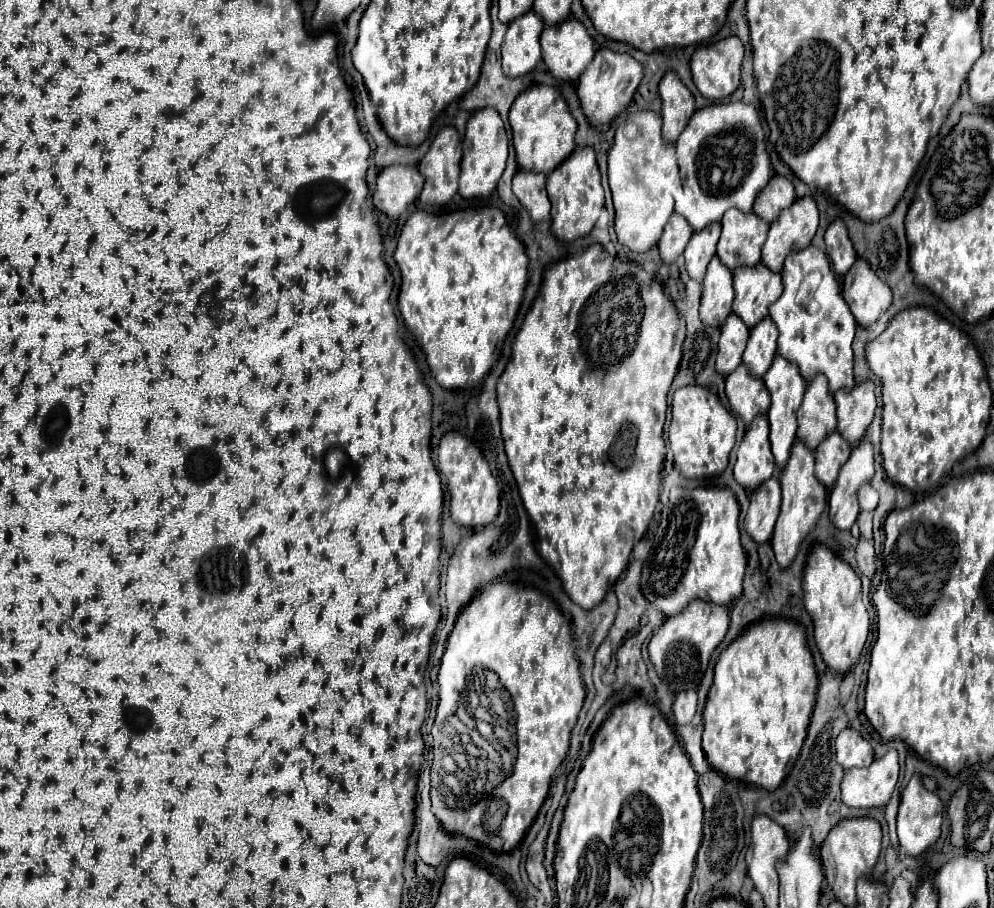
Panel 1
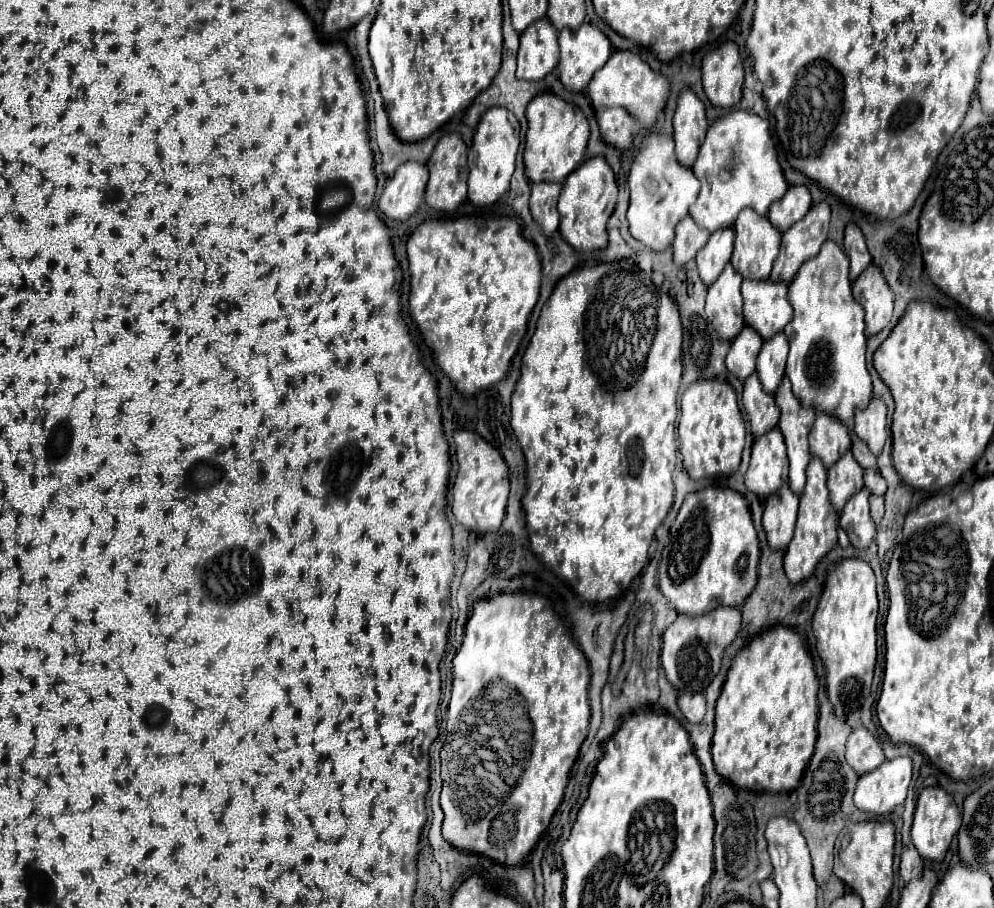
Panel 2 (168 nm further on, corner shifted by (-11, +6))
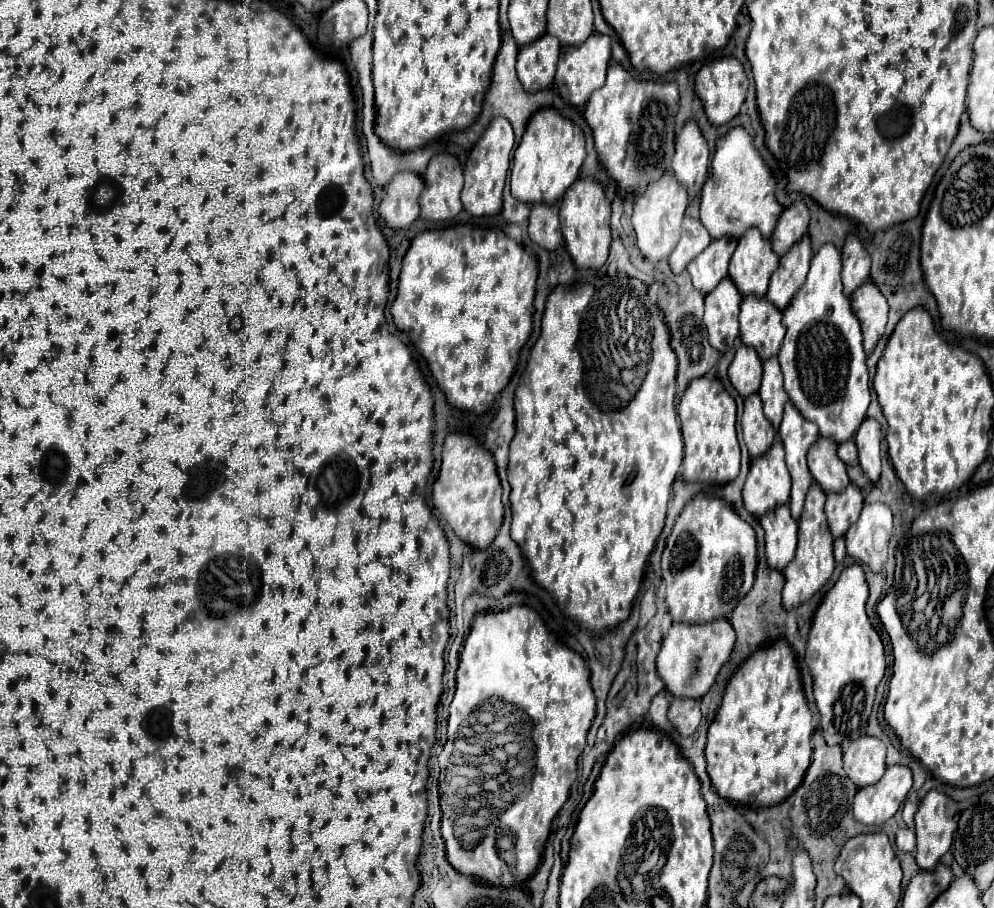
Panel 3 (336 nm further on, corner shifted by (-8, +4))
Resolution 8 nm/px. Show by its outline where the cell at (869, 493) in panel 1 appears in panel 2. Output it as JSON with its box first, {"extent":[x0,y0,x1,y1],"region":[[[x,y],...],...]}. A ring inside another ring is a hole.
{"extent":[784,240,878,470],"region":[[[826,240],[818,256],[806,260],[800,266],[796,278],[788,288],[788,294],[794,316],[784,328],[784,334],[790,342],[786,376],[792,382],[794,394],[804,404],[814,404],[818,412],[840,418],[850,428],[856,462],[864,470],[878,470],[876,456],[852,432],[854,410],[866,406],[866,402],[870,400],[872,382],[864,362],[864,310],[850,292],[848,258],[844,250],[832,240]]]}

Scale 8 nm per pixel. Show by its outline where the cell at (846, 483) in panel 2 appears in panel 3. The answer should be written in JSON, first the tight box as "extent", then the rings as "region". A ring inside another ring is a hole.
{"extent":[825,484,863,538],"region":[[[849,484],[841,494],[827,494],[825,514],[833,538],[845,536],[851,524],[857,522],[863,508],[863,494],[855,484]]]}

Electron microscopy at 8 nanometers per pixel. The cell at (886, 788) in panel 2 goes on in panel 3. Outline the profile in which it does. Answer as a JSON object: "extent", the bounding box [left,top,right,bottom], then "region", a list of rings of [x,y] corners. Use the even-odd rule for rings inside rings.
{"extent":[853,766,911,826],"region":[[[889,766],[877,784],[857,790],[853,804],[855,820],[871,826],[885,824],[901,808],[909,790],[911,770],[907,766]]]}

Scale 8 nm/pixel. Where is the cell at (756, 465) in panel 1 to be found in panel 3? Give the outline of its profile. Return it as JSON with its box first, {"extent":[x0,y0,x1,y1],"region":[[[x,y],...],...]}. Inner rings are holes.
{"extent":[743,440,791,518],"region":[[[777,440],[765,456],[751,462],[743,486],[743,504],[749,514],[761,518],[765,512],[789,502],[791,478],[785,466],[785,450]]]}

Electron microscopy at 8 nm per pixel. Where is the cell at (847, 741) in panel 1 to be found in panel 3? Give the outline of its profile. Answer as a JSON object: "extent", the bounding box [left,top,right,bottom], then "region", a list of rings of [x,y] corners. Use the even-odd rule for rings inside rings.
{"extent":[843,736,885,786],"region":[[[859,736],[843,752],[843,768],[859,786],[875,784],[885,772],[885,744],[873,736]]]}

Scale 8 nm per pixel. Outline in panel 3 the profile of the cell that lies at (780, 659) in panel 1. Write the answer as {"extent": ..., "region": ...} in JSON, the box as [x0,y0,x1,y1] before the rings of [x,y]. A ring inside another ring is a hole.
{"extent":[707,640,815,808],"region":[[[779,640],[779,644],[751,654],[731,676],[723,702],[707,734],[707,772],[717,794],[729,802],[749,808],[767,808],[791,796],[791,792],[795,792],[795,788],[803,782],[803,776],[811,764],[811,736],[815,732],[811,720],[813,718],[803,694],[799,668],[787,642]]]}

